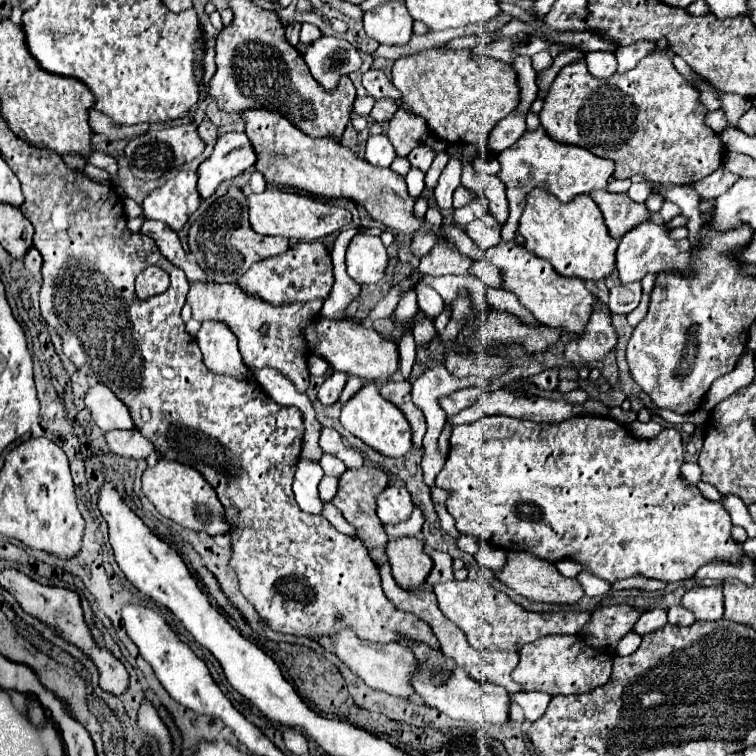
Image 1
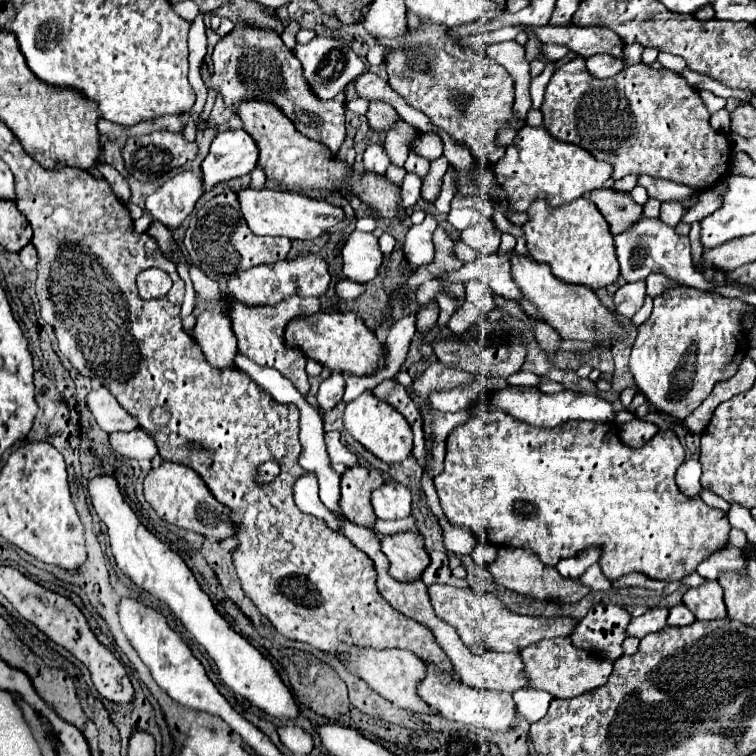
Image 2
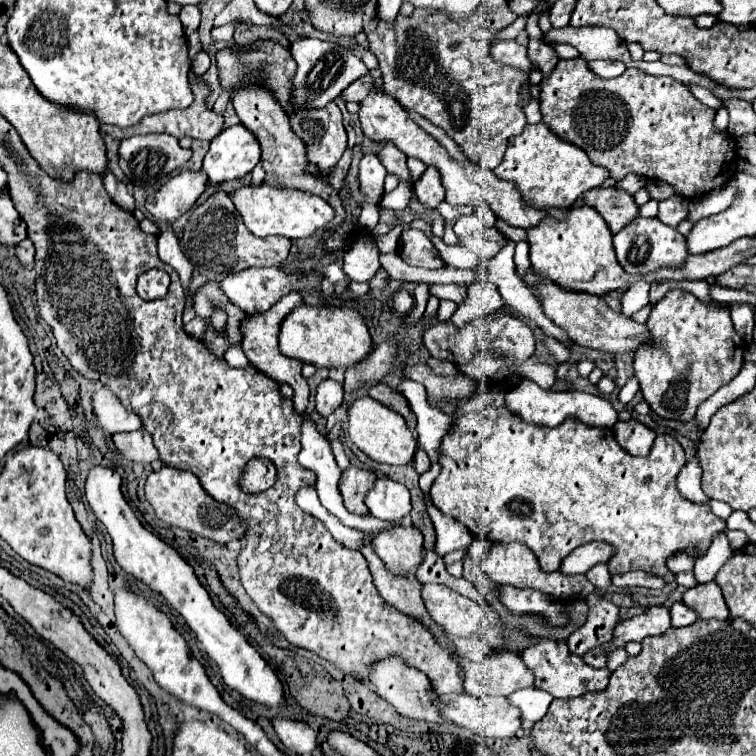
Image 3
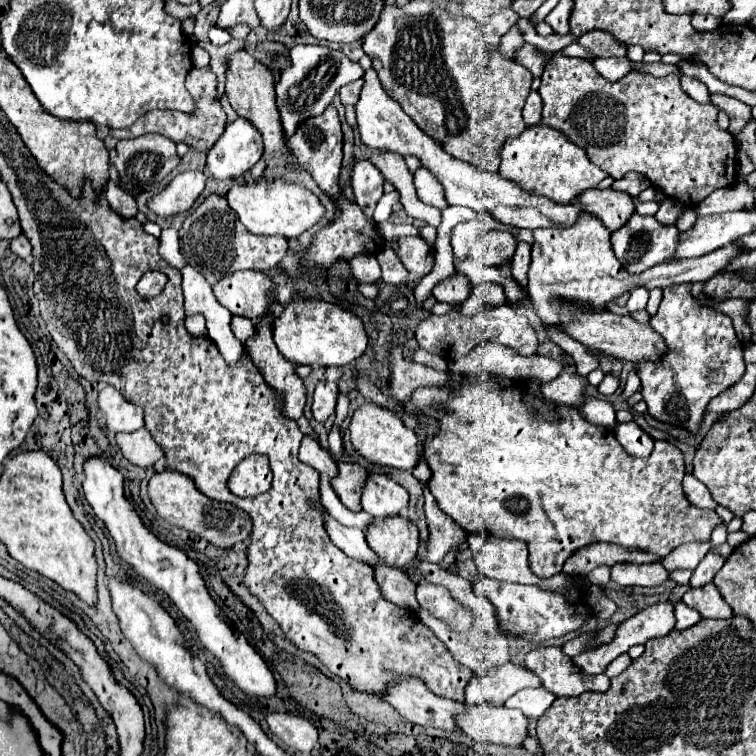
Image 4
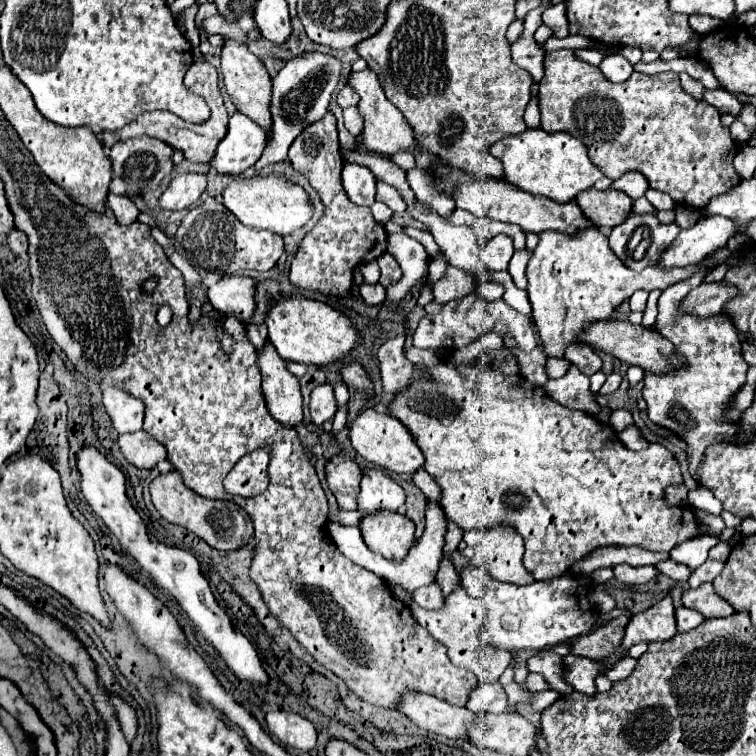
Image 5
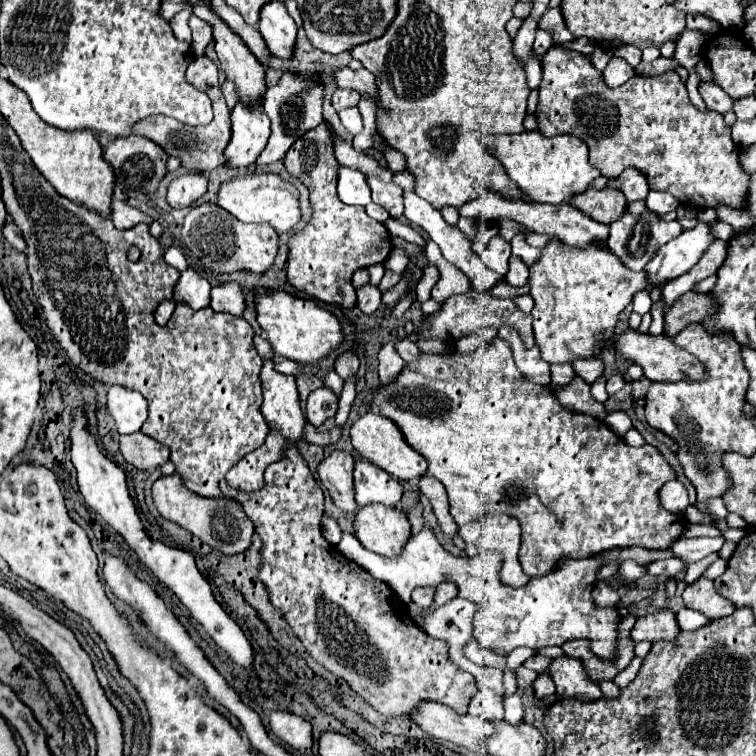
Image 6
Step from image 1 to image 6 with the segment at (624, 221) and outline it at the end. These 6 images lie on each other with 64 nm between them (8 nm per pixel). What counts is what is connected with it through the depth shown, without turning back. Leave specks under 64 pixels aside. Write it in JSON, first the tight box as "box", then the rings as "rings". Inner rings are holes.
{"box":[570,188,626,224],"rings":[[[588,188],[586,192],[580,192],[572,196],[570,200],[576,208],[580,208],[586,216],[592,216],[592,220],[600,220],[602,224],[612,224],[616,216],[622,216],[626,212],[626,200],[624,194],[616,188]]]}

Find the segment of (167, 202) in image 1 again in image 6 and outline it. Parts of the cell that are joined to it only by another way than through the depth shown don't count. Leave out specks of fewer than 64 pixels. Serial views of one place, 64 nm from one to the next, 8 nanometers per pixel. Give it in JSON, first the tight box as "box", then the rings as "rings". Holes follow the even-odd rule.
{"box":[168,174,208,208],"rings":[[[182,174],[176,176],[168,186],[168,204],[172,208],[192,206],[208,186],[208,178],[204,174]]]}

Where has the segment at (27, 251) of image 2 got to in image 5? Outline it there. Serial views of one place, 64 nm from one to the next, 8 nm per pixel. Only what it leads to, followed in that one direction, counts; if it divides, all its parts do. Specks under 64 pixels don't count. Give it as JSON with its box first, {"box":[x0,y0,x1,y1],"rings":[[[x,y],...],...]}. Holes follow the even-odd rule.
{"box":[6,230,28,254],"rings":[[[12,230],[6,238],[8,238],[8,246],[10,246],[10,250],[14,254],[26,254],[28,240],[26,240],[26,236],[20,230]]]}

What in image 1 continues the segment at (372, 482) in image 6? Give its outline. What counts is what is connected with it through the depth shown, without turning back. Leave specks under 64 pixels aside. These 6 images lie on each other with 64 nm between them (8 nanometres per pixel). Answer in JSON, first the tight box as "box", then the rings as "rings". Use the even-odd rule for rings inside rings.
{"box":[376,486,414,524],"rings":[[[386,486],[380,496],[376,496],[376,512],[384,524],[398,524],[408,520],[412,510],[414,504],[406,486]]]}

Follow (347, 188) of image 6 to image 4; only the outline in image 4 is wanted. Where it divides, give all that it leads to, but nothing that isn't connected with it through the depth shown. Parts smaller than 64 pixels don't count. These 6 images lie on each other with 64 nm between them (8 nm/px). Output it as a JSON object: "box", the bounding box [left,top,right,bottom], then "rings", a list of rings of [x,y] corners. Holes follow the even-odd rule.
{"box":[350,160,384,218],"rings":[[[358,160],[350,168],[350,186],[354,192],[356,204],[366,212],[368,218],[374,214],[374,206],[382,196],[382,184],[384,178],[368,160]]]}

